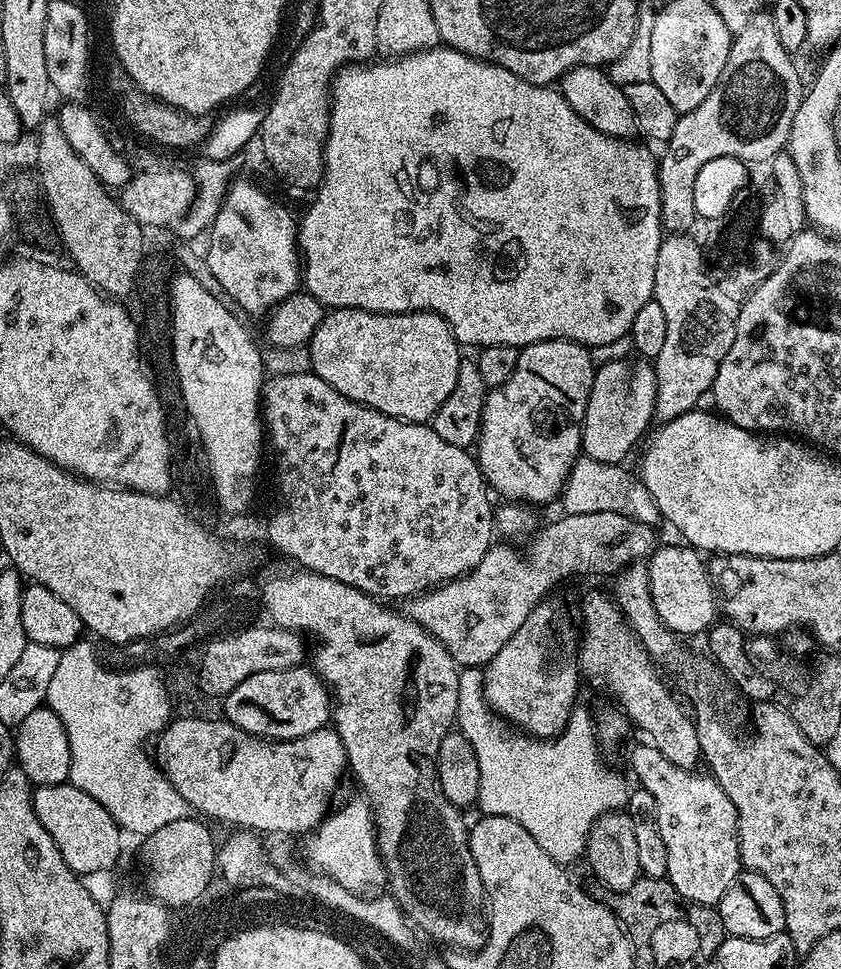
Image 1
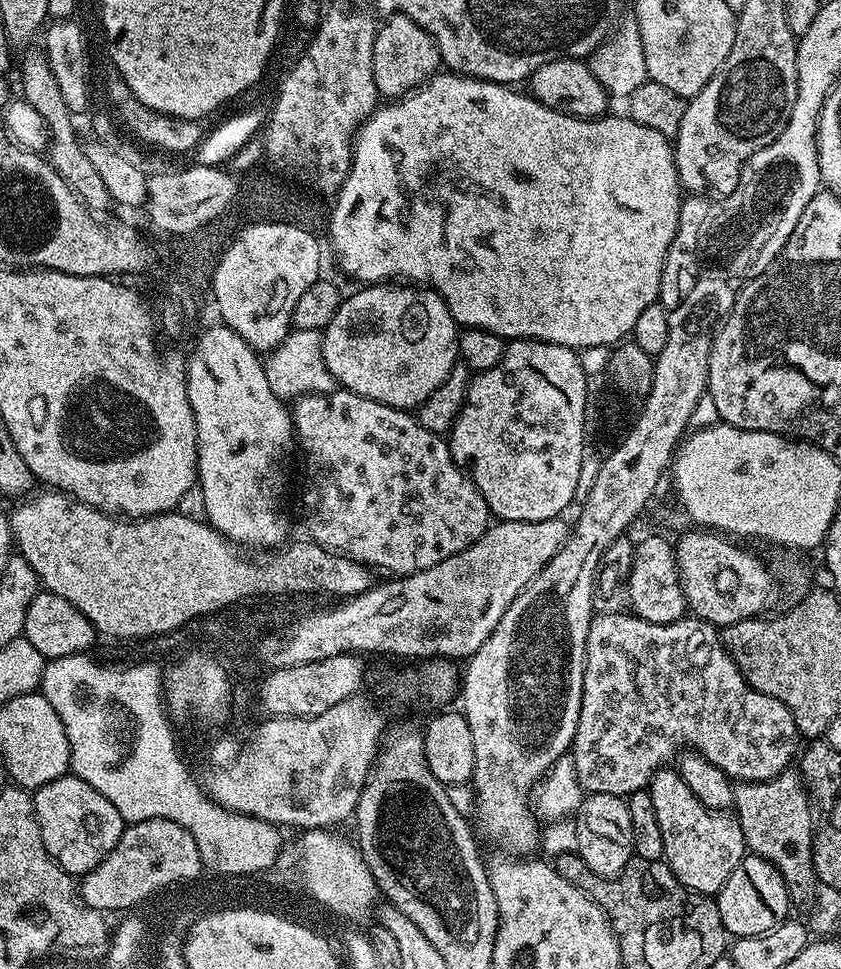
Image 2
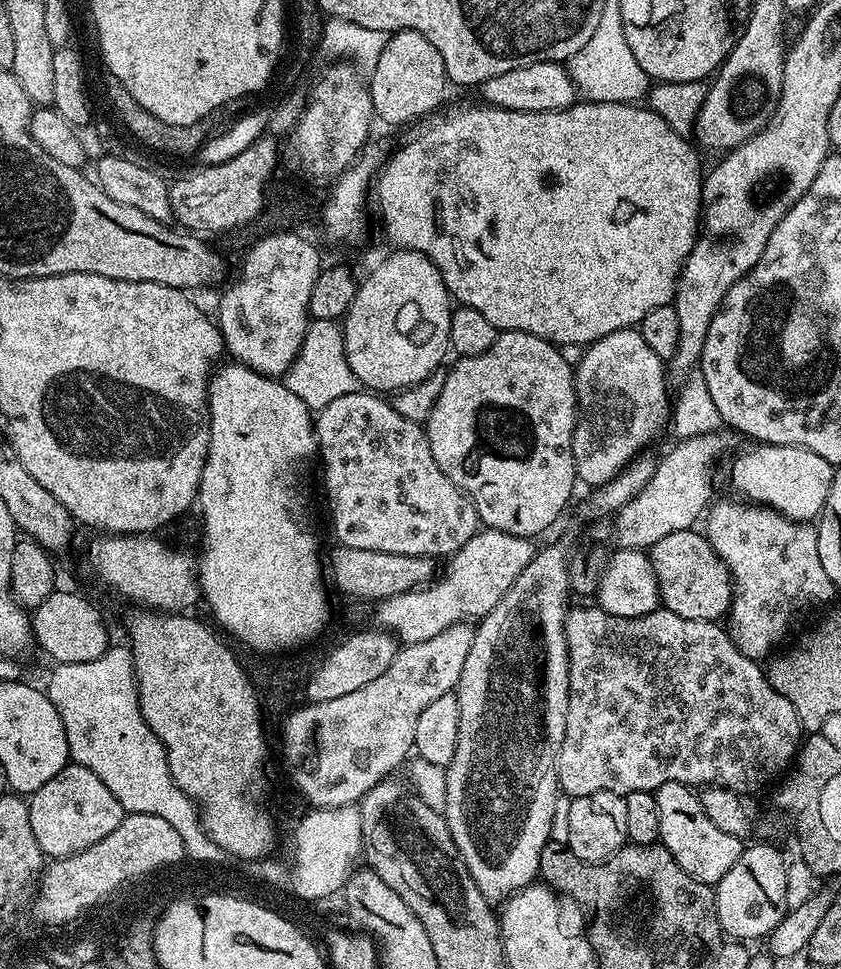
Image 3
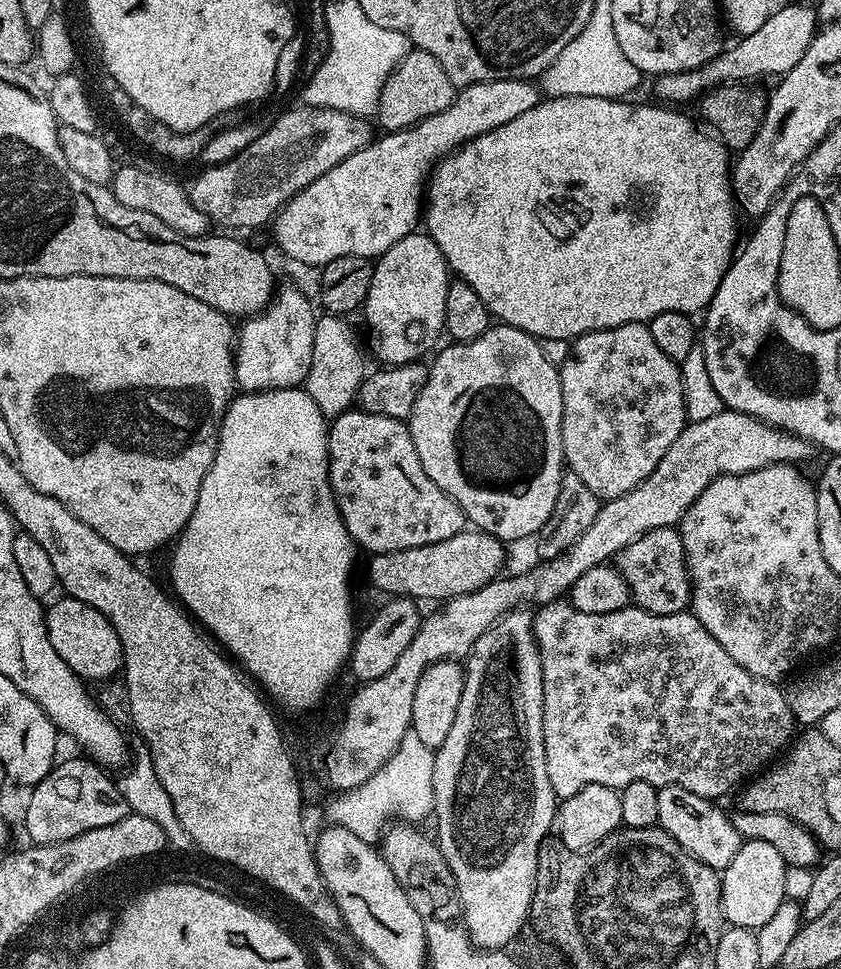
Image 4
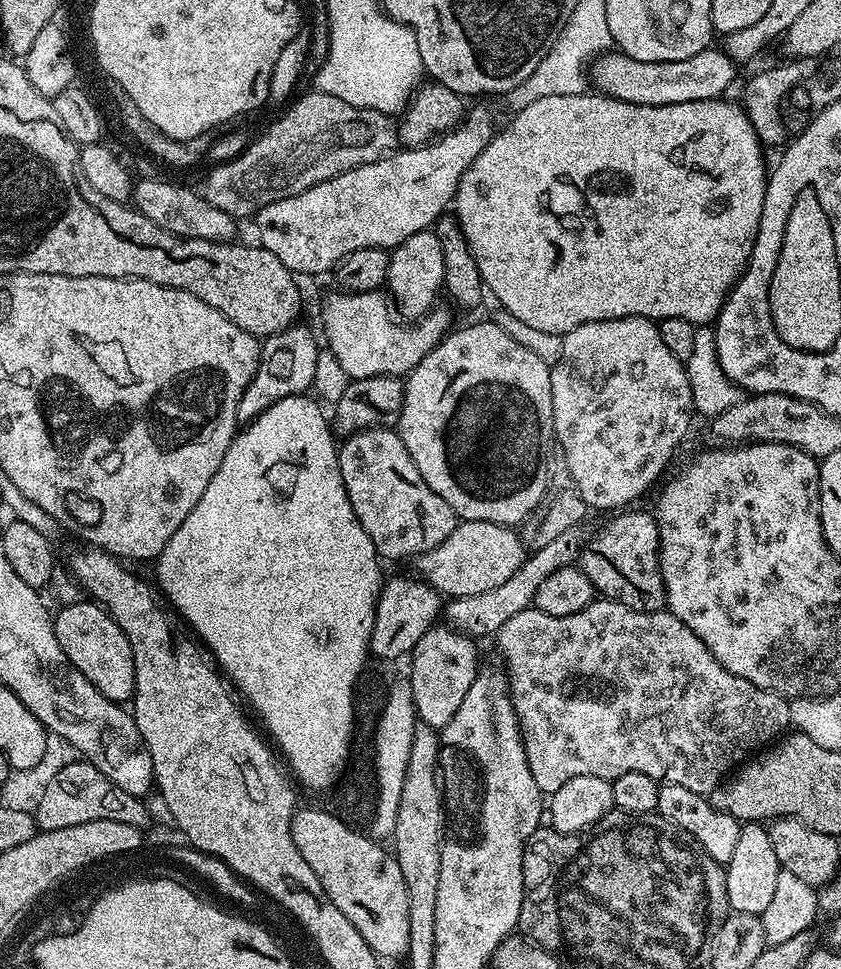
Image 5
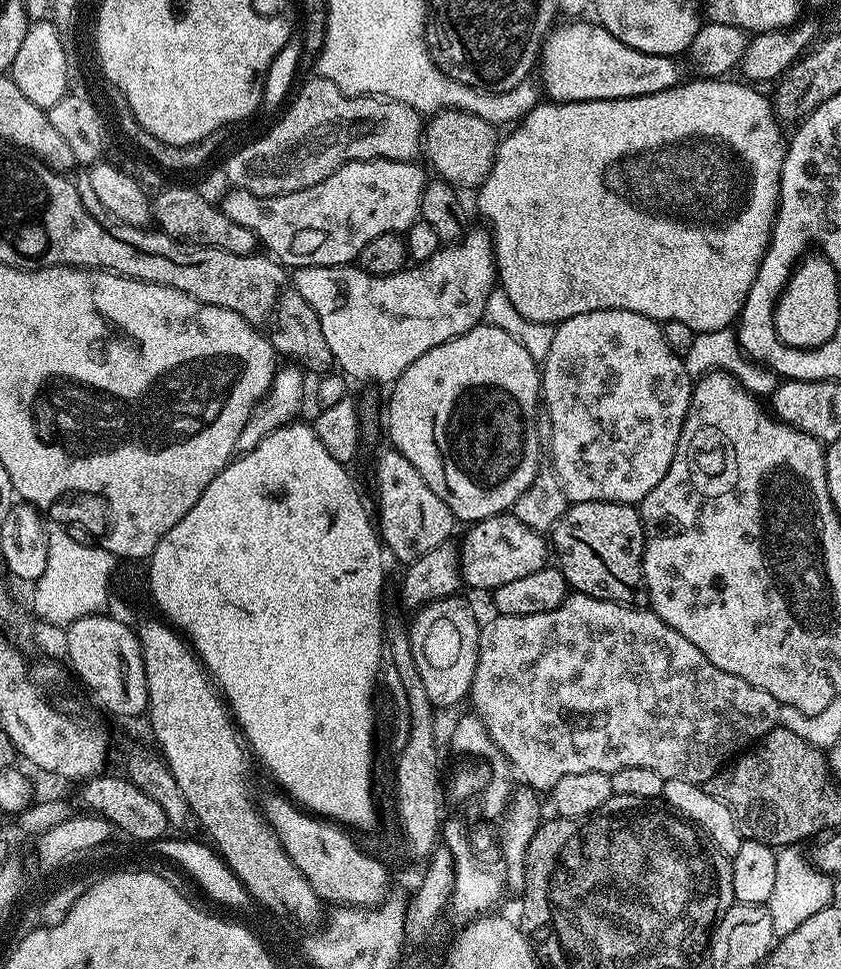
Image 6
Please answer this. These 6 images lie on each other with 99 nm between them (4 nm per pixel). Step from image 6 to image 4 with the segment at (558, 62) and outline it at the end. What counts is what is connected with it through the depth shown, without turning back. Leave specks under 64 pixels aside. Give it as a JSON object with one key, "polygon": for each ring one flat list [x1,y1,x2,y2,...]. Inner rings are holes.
{"polygon":[[790,4,784,6,776,11,776,9,769,13,769,16,754,32,748,36,741,37,736,44,728,49,723,49,718,55,711,59,710,62,704,63,702,67,695,68,688,71,676,71,670,74,659,76,655,79,656,94,658,97,664,99,668,104,675,104,674,102,686,102,693,98,704,95,708,91,712,91,713,88,723,87,729,83,750,82,752,78,758,78,764,76,783,76,792,70,796,64,800,61,804,52,809,48,814,35,818,30,818,12,817,9,806,4]]}

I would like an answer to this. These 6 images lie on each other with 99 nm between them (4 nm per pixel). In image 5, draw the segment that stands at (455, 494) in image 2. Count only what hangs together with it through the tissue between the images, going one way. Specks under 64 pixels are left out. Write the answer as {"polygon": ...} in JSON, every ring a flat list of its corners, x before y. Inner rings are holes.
{"polygon":[[388,426,363,428,343,443,338,448,342,482,346,486,350,506,354,506,358,522,362,522,362,530,366,530,366,534,370,534,370,542,374,542,377,556,385,561,404,560,407,556,415,558,450,538,458,523,456,512,450,510,449,504,442,502,430,486,426,486,426,478,422,478,418,466,414,466,414,458,410,458,410,450,406,450,399,431]]}

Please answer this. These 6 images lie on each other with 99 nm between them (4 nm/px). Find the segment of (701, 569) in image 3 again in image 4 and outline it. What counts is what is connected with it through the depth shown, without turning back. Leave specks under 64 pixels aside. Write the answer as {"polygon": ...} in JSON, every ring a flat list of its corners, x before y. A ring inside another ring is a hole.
{"polygon":[[675,527,659,528,642,534,614,557,614,567,622,574,631,603,650,614,678,614,689,607,692,581,684,560,684,547]]}

